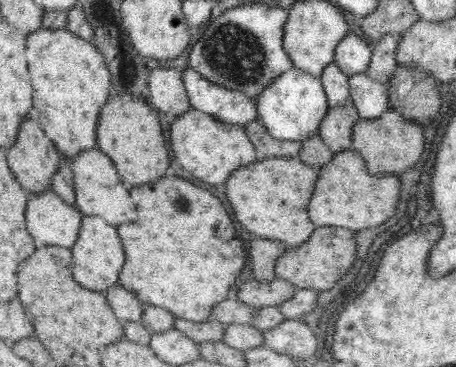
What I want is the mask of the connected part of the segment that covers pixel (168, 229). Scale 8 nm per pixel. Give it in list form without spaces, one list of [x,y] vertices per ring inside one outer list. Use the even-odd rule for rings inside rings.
[[[164,175],[156,182],[136,188],[129,186],[131,200],[134,200],[133,203],[138,208],[138,220],[117,226],[125,254],[119,284],[135,293],[142,303],[169,310],[180,319],[200,322],[212,318],[214,306],[226,300],[230,286],[246,266],[248,252],[234,228],[234,222],[228,216],[230,209],[207,189],[194,186],[186,180],[178,180],[180,175],[175,176],[176,178],[172,178]],[[178,196],[186,198],[186,210],[178,212]]]

